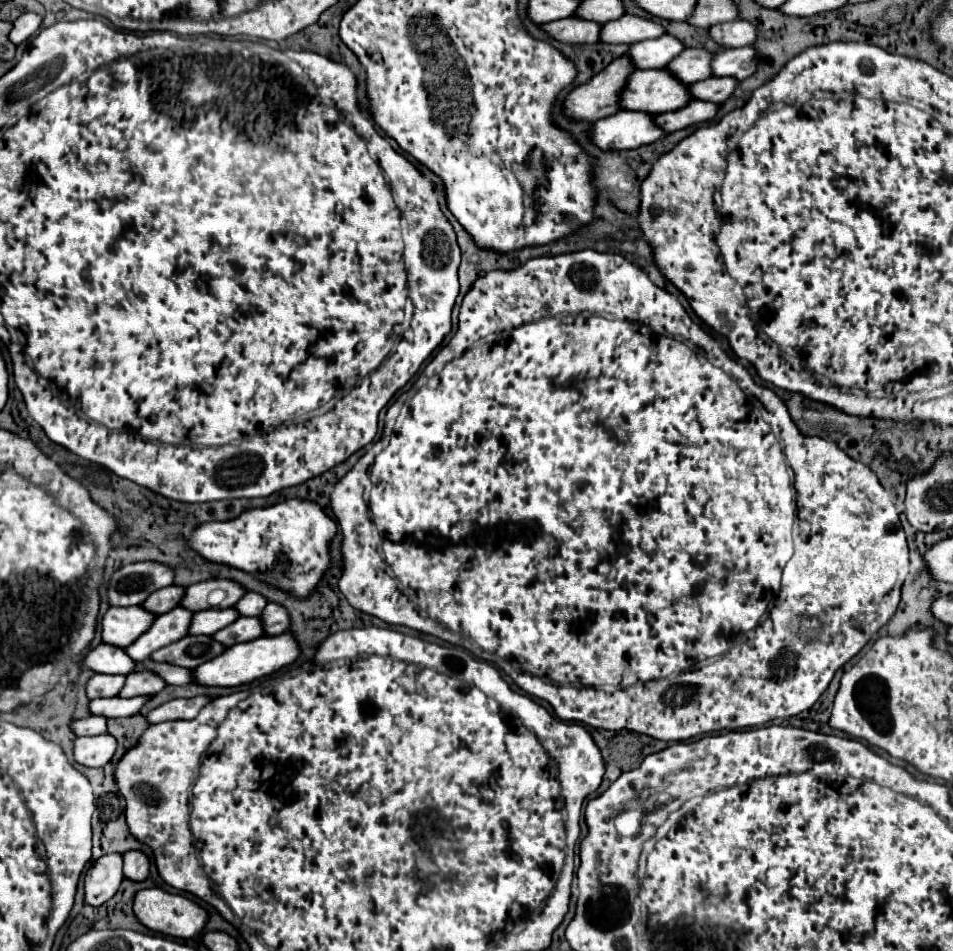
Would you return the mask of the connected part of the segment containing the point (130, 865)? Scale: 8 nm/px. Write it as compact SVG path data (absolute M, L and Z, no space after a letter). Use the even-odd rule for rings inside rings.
M131 850L123 856L123 878L143 882L149 876L149 860L143 852Z

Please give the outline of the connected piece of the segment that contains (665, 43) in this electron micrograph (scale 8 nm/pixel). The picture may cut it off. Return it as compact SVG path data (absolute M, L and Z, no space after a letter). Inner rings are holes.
M663 34L663 36L655 38L655 40L643 40L643 42L631 44L631 48L627 50L627 58L631 60L635 70L663 68L683 48L685 46L677 38L673 38L669 34Z

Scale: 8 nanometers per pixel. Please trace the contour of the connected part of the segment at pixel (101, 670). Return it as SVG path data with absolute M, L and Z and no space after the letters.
M99 644L97 648L89 650L89 654L79 662L81 668L87 668L95 674L123 674L131 672L131 658L125 656L123 648L111 648L109 644Z

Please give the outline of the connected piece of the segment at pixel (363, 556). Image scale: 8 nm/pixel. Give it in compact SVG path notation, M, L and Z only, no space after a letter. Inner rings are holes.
M581 250L581 252L573 252L573 254L557 254L557 256L531 258L523 266L517 266L513 270L491 270L483 278L479 278L471 286L471 290L465 294L463 306L459 310L458 320L457 334L427 364L427 372L423 372L423 378L419 380L419 382L423 382L425 380L425 374L427 374L425 384L421 388L419 388L419 384L413 384L413 388L409 390L409 398L405 400L405 404L397 405L396 401L387 410L386 423L392 424L395 422L393 434L389 436L389 444L381 450L381 454L377 454L373 458L367 458L367 460L361 458L345 474L345 478L341 478L335 484L335 488L331 492L331 508L333 508L333 514L335 514L337 522L339 522L339 528L343 532L343 556L345 556L345 568L343 568L343 576L339 580L339 590L343 592L343 596L347 598L347 602L355 610L361 610L361 612L365 612L369 616L375 616L375 618L379 618L379 620L383 620L387 624L409 626L409 628L419 630L423 634L437 636L437 638L441 638L441 640L445 640L449 644L457 644L457 646L465 648L467 652L471 652L473 656L477 656L477 658L481 658L485 662L491 662L491 664L499 666L501 670L505 670L513 678L513 682L519 688L523 688L525 692L529 692L535 698L547 700L553 706L553 710L557 712L557 716L561 720L567 720L567 722L583 722L587 726L603 728L603 730L631 730L631 732L647 734L651 738L657 738L657 740L664 740L665 742L688 741L689 738L695 738L695 736L699 736L703 732L759 728L759 726L763 726L769 720L789 718L789 716L795 716L795 714L799 714L803 710L809 710L819 700L819 696L825 692L825 688L829 686L833 674L847 660L851 660L871 640L871 636L879 628L883 628L891 620L891 616L895 614L895 608L899 606L903 580L905 580L905 576L909 572L909 548L907 548L905 532L903 532L901 522L899 522L899 514L897 514L897 510L895 510L895 506L893 506L887 490L879 484L879 480L871 472L871 468L867 468L865 464L861 464L857 460L851 460L843 450L837 448L835 442L827 442L827 440L815 438L815 436L813 438L801 436L799 430L795 428L795 424L791 422L785 404L777 398L777 394L773 390L765 388L765 386L757 386L753 382L753 378L749 376L749 372L739 362L735 362L733 358L729 358L721 350L721 346L719 346L717 340L713 340L705 330L701 330L695 322L691 322L691 318L685 312L685 308L669 292L665 292L663 288L657 288L647 278L647 274L641 272L641 268L635 268L635 264L631 264L629 260L623 260L623 256L619 256L619 254L601 254L601 252L595 252L595 250ZM681 340L691 340L695 346L699 346L705 352L705 356L701 352L697 352L697 350L691 350ZM747 394L755 396L771 416L783 416L783 446L780 442L780 434L774 433L770 425L761 418L761 414L751 408L751 402L749 402ZM794 546L795 552L825 552L825 554L821 554L817 558L817 568L813 570L809 566L807 578L797 582L799 584L797 586L799 592L793 590L791 592L791 598L783 598L781 600L779 598L781 596L781 576L785 564L787 564L793 555ZM803 618L815 618L821 624L819 638L805 640L801 636L801 642L789 642L789 632L795 632L797 630L797 620L803 620ZM603 684L619 686L619 690L615 690L613 694L607 694L607 692L595 688L595 686L603 686Z

